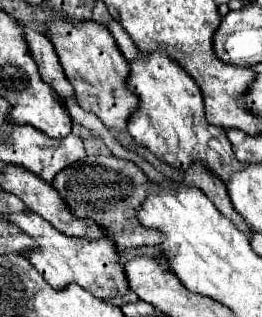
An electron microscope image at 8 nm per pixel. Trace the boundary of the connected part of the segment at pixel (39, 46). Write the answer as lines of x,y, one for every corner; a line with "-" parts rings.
19,23
25,31
25,41
27,41
27,47
31,51
31,57
35,59
37,67
39,67
39,73
43,77
45,83
49,83
61,99
65,97
73,97
73,87
69,85
69,81
65,79
65,73
63,73
63,67
59,65
59,59
57,59
57,53
51,45
51,41
39,33
39,31
33,31
29,25
25,23

